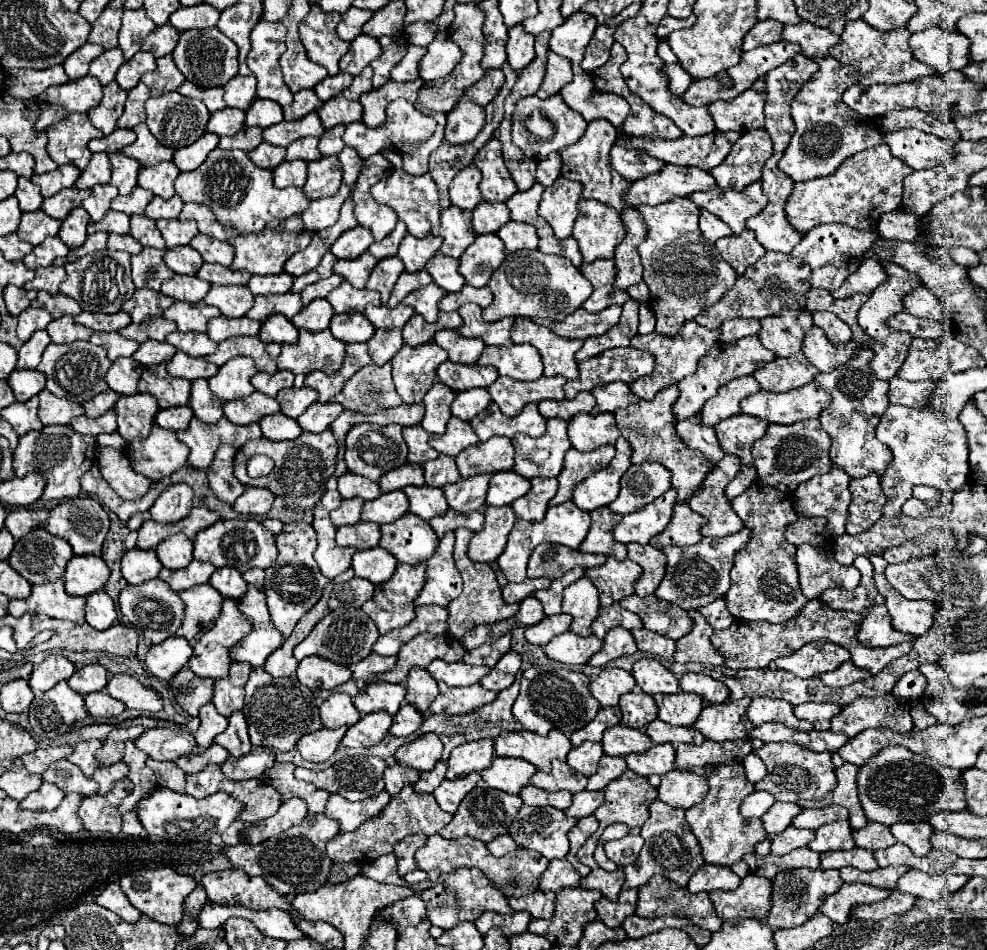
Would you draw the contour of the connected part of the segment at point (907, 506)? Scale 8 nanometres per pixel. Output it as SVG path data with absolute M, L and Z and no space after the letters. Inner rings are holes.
M912 497L902 507L902 512L910 517L927 517L929 516L929 507L921 500Z

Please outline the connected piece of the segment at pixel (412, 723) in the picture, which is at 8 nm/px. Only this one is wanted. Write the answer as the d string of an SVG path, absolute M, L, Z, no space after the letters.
M403 705L397 715L393 717L393 725L389 729L391 735L397 735L397 737L405 737L405 735L411 735L415 733L423 723L423 715L419 711L415 711L413 705Z

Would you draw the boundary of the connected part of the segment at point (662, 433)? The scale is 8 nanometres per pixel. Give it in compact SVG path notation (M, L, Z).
M671 385L669 389L663 389L657 393L657 397L653 401L639 401L627 409L619 409L615 413L617 417L617 427L621 431L621 435L629 441L633 453L631 453L631 461L635 465L645 463L645 461L655 461L661 463L663 467L667 467L671 471L671 485L679 491L677 501L683 501L691 491L695 491L695 487L703 481L703 477L713 469L713 465L703 457L703 453L689 449L679 435L675 433L675 429L671 429L673 425L673 403L677 401L679 391L677 385Z

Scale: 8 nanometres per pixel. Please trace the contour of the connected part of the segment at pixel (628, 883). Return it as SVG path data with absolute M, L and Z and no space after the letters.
M659 799L651 801L649 819L641 827L641 837L645 839L645 845L637 863L625 867L623 887L627 889L641 889L655 873L667 877L669 881L675 881L681 887L687 887L689 877L705 863L701 857L699 843L685 821L685 809L675 809L673 805L667 805L665 801L659 801Z

